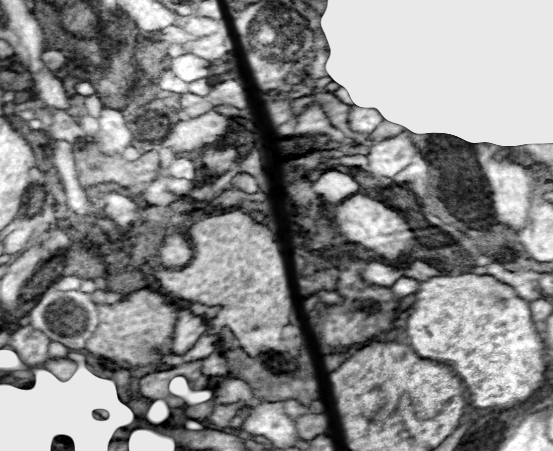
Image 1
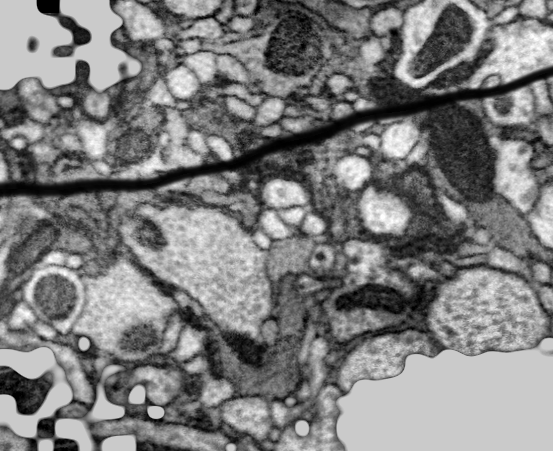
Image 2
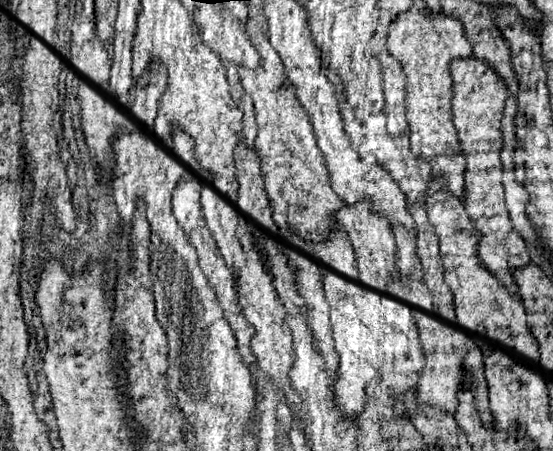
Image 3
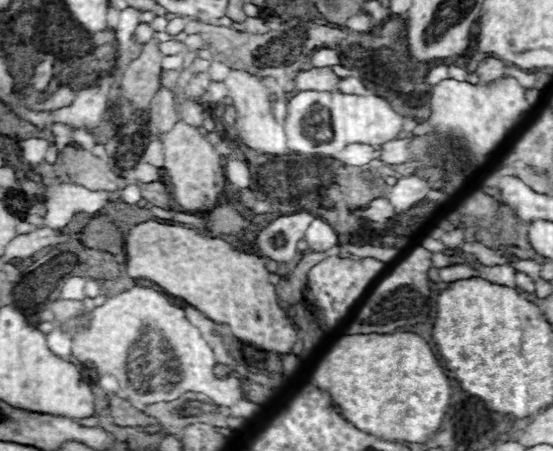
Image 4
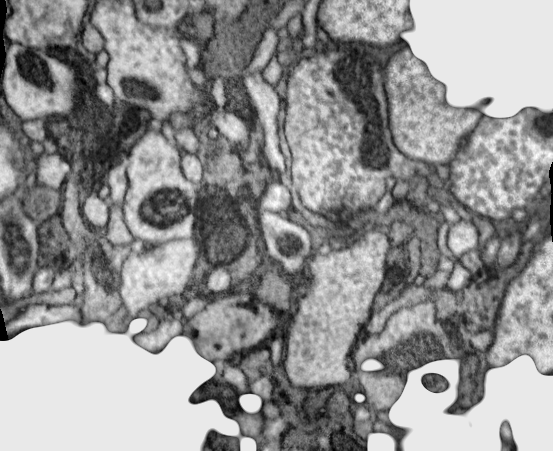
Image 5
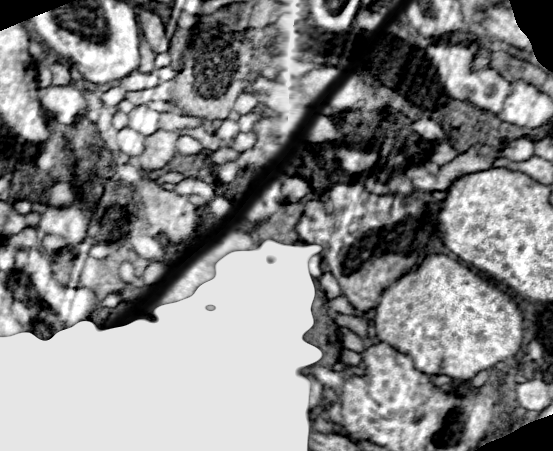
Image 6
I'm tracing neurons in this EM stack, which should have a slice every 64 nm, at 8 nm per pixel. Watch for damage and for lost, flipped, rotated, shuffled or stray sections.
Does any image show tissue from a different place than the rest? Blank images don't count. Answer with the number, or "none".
3

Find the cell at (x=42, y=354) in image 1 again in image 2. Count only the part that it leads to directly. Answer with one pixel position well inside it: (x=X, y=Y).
(x=22, y=317)

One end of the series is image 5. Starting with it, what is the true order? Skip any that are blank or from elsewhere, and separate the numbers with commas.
5, 4, 6, 2, 1

